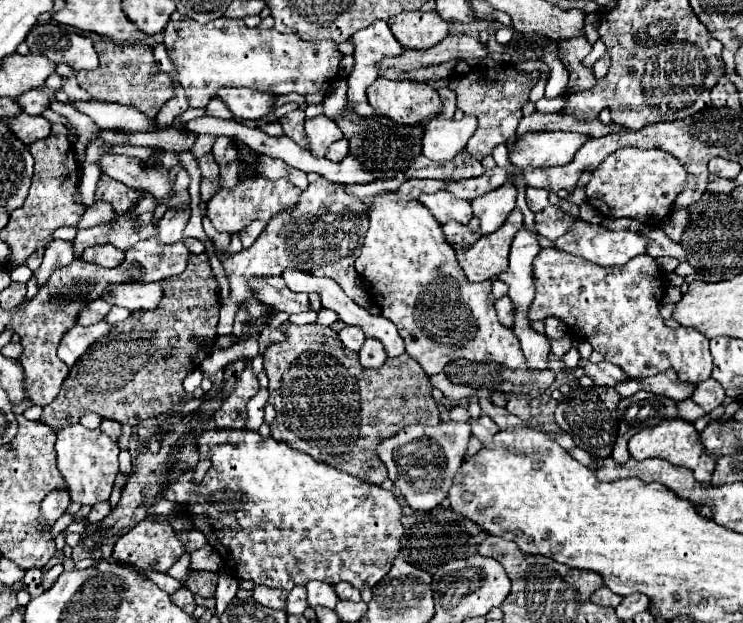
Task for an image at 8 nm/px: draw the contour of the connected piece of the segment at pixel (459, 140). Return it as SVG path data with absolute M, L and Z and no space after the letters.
M465 115L463 119L433 117L425 125L421 153L431 161L449 161L465 149L469 137L477 129L477 119Z

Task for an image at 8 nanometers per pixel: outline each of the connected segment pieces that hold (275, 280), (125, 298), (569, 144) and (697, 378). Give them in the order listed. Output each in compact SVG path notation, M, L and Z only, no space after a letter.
M267 277L267 279L255 279L251 283L255 287L255 299L269 305L275 311L285 311L289 315L309 311L309 301L305 293L293 293L283 277Z
M121 283L119 287L111 285L101 295L109 305L125 307L129 311L137 309L155 309L163 297L159 283Z
M533 131L515 141L509 163L519 169L567 165L587 139L589 137L583 133Z
M541 249L533 261L535 275L535 299L527 311L529 321L543 321L547 317L557 317L567 323L569 333L579 339L583 337L593 345L595 351L603 353L607 361L619 365L631 379L651 377L673 367L681 381L701 383L711 377L713 359L709 353L709 339L691 327L669 329L663 325L659 315L659 303L665 293L665 275L659 263L649 255L639 255L625 263L623 267L599 267L583 257L569 255L559 249Z

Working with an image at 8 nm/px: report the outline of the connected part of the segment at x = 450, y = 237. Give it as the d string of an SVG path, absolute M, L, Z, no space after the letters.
M445 223L443 233L447 235L447 241L451 245L471 245L475 243L475 239L481 237L481 231L471 231L461 223Z

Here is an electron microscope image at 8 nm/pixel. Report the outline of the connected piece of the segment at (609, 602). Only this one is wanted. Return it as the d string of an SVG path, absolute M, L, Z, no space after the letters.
M601 587L599 591L595 591L595 595L591 595L591 601L595 605L601 605L601 607L617 607L621 603L621 595L615 595L613 591L609 591L607 587Z

